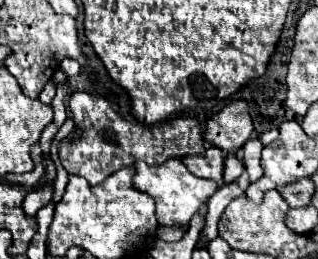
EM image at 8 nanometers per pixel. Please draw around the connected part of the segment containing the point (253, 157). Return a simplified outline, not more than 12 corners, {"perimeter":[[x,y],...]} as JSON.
{"perimeter":[[259,138],[243,144],[243,164],[249,180],[255,182],[263,176]]}

